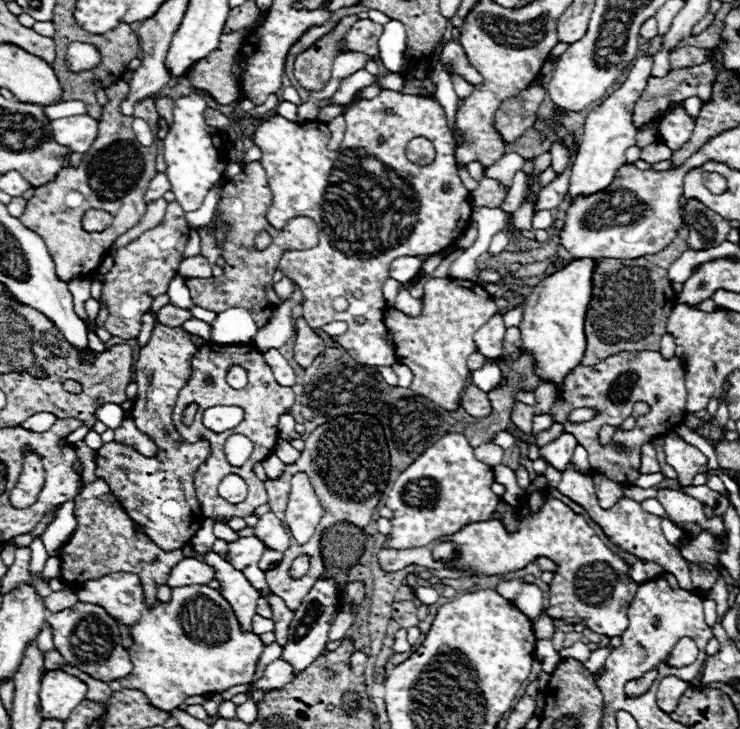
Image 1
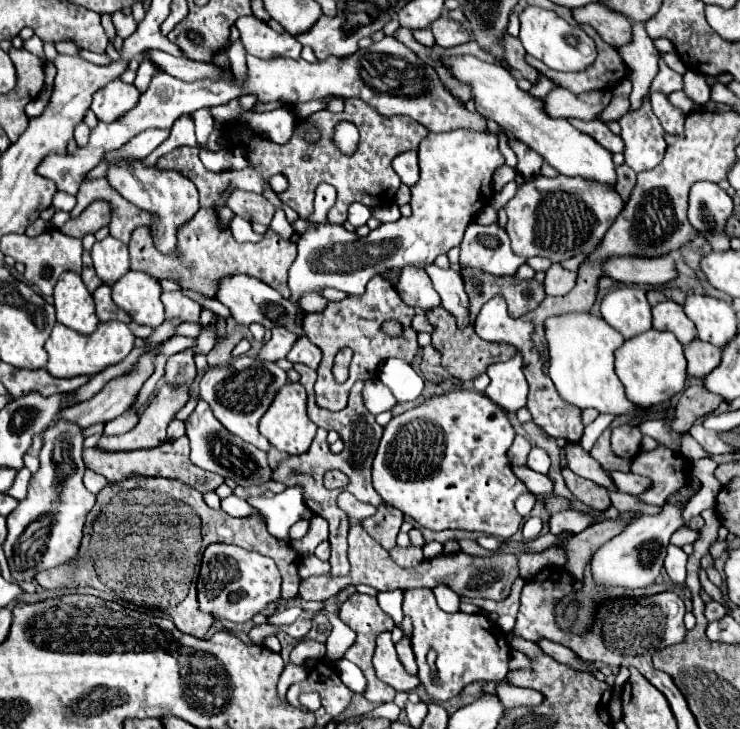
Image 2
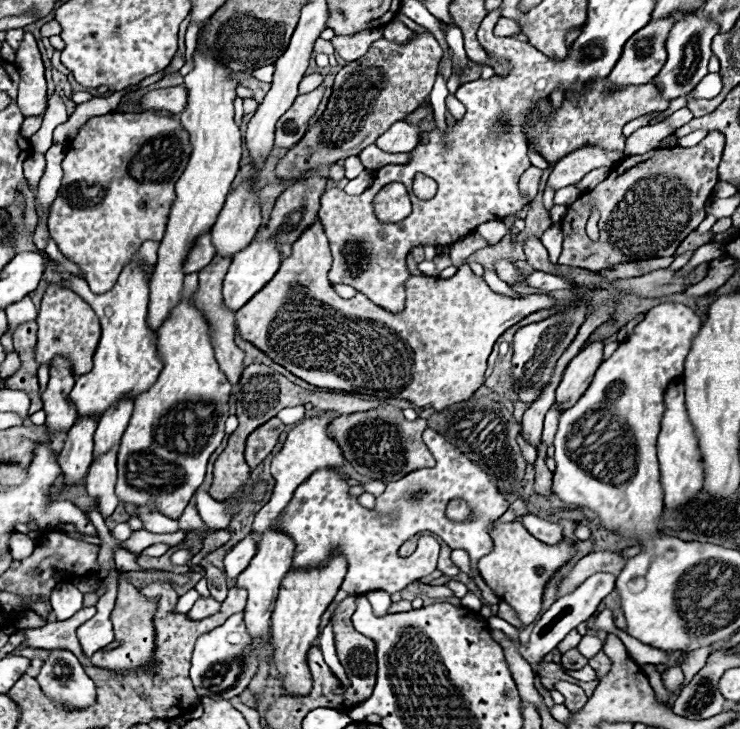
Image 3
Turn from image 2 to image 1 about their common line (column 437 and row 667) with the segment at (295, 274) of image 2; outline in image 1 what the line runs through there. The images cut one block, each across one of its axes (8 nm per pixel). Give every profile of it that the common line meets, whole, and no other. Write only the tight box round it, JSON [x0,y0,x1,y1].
[78,572,264,710]

